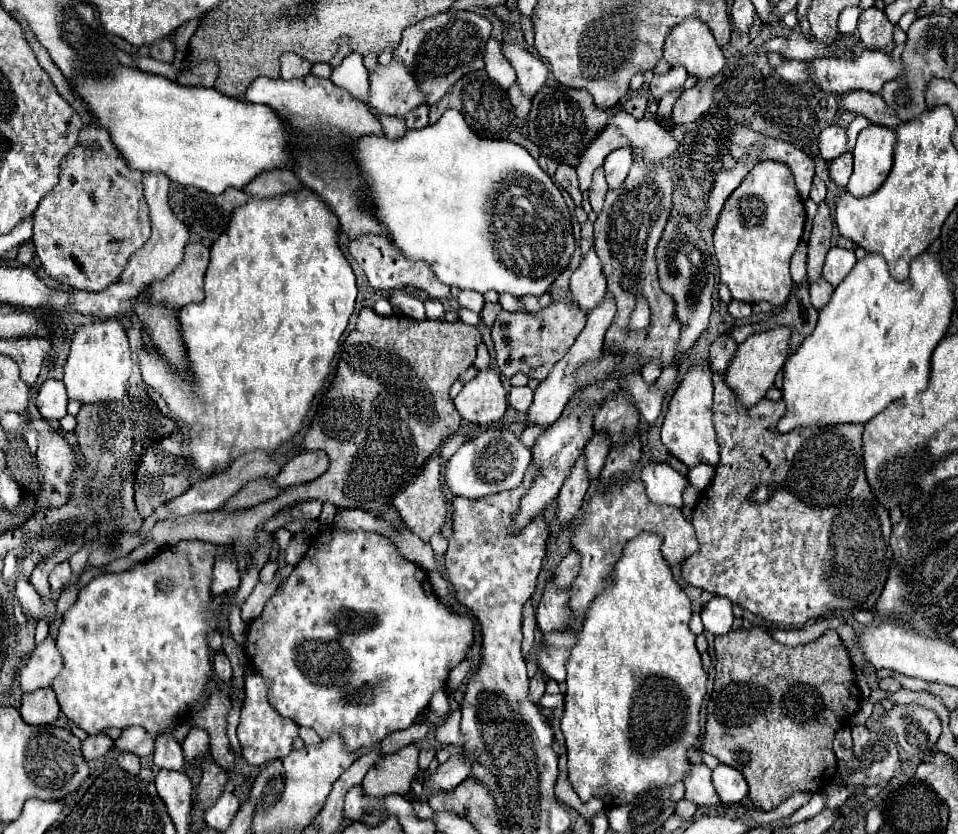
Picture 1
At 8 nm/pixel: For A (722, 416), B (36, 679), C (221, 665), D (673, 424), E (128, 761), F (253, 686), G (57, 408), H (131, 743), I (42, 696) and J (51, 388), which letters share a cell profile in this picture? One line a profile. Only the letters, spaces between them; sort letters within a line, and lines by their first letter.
A
B
C
D
E
F
G J
H
I

